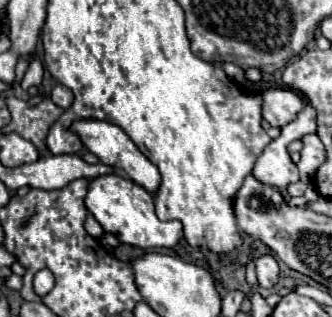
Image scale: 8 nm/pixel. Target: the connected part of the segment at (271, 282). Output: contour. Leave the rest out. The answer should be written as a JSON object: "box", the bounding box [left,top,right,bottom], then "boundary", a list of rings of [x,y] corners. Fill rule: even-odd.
{"box":[255,256,279,288],"boundary":[[[261,256],[255,262],[255,270],[257,270],[257,280],[261,288],[273,288],[279,280],[279,266],[277,260],[273,256]]]}

